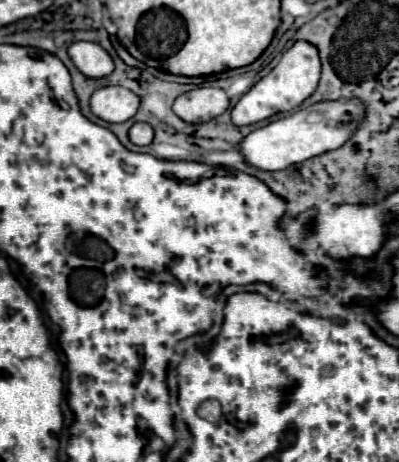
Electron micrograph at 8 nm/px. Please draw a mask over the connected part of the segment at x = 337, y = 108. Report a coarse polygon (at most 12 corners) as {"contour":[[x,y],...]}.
{"contour":[[322,101],[252,131],[246,165],[280,171],[342,147],[360,101]]}

